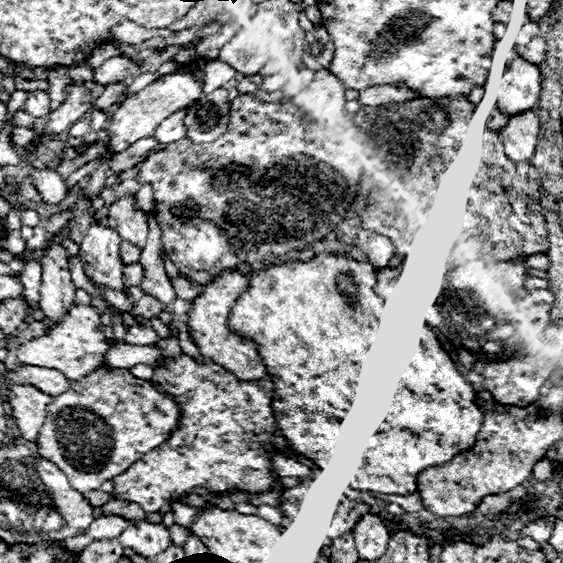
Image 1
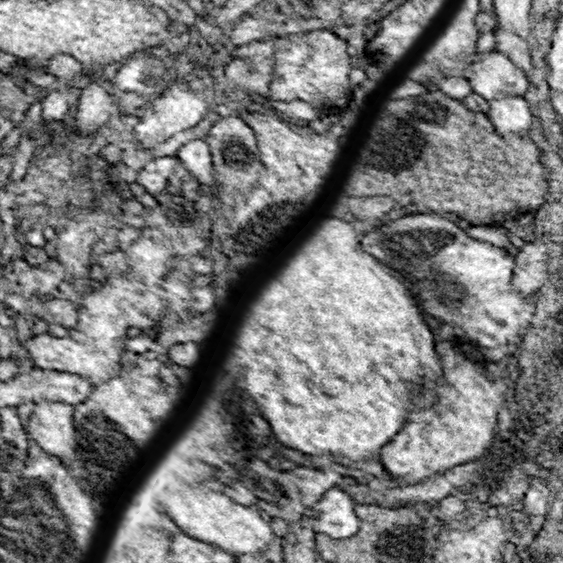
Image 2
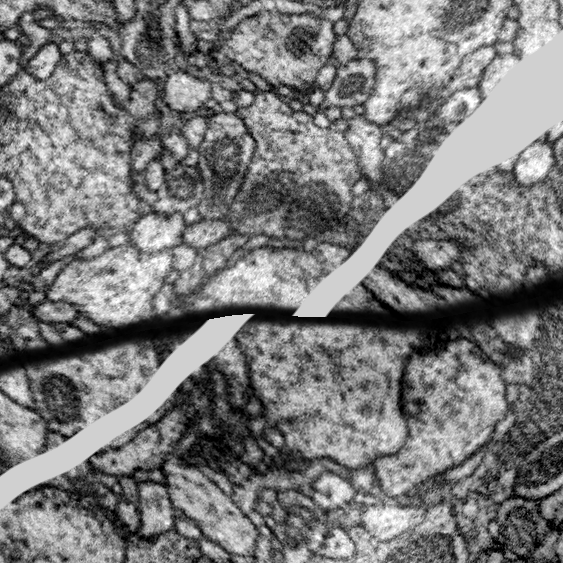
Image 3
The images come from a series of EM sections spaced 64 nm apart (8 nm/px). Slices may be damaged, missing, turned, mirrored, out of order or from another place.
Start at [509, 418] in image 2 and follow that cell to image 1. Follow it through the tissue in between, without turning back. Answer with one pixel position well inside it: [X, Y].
[542, 472]

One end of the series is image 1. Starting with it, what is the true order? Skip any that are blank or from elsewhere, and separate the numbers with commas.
1, 2, 3

